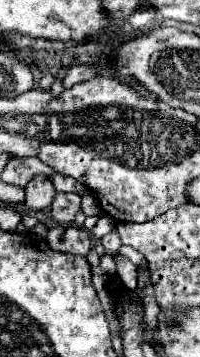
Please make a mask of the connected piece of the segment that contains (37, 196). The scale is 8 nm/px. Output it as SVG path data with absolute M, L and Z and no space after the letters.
M35 175L27 185L25 185L25 205L29 209L45 209L53 203L55 199L55 187L49 177L45 175Z

